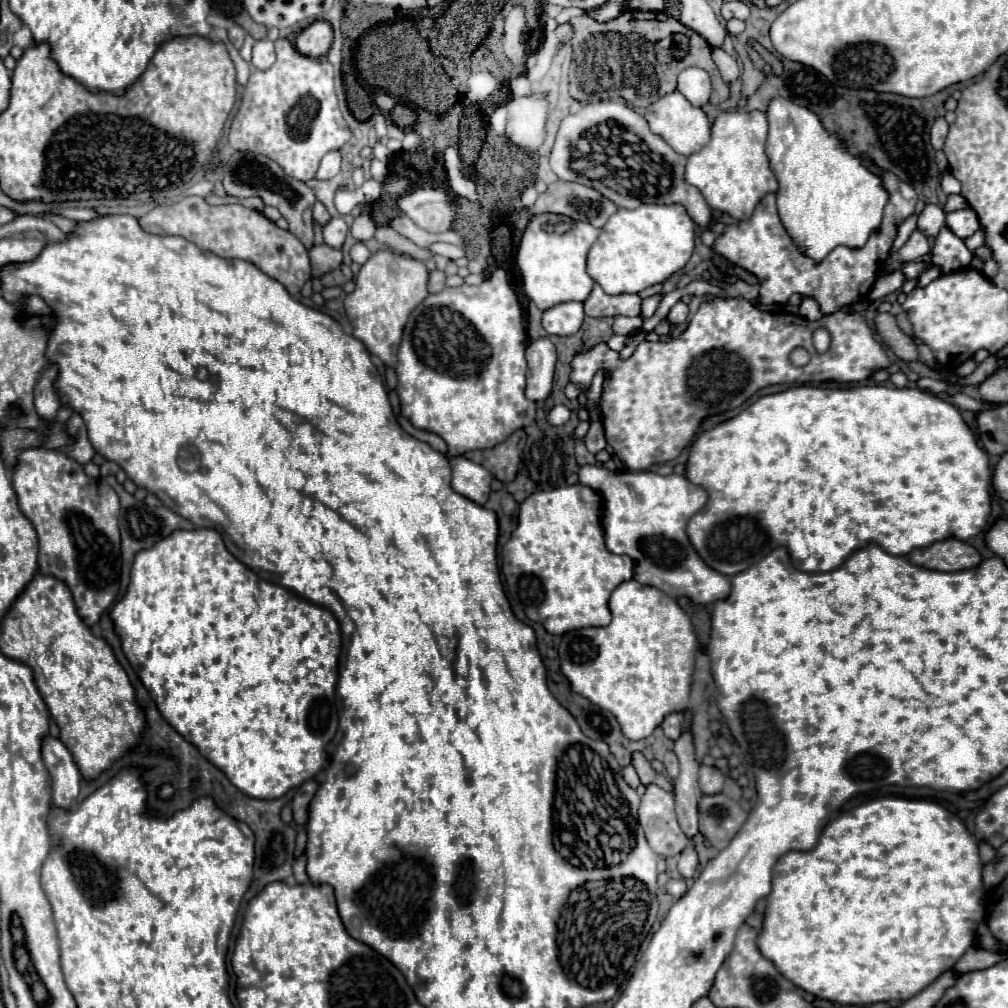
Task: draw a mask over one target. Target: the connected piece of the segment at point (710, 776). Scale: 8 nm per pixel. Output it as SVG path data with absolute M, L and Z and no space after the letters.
M702 765L702 767L700 767L698 783L700 783L700 789L702 789L704 795L716 795L716 793L722 791L724 775L722 775L720 771L716 771L714 767L706 767L706 765Z

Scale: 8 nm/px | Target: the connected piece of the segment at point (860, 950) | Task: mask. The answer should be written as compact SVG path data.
M886 796L871 799L860 807L842 812L826 825L818 845L812 851L790 851L778 859L772 871L772 891L764 913L764 927L758 937L760 953L774 963L774 967L790 979L796 987L834 1003L848 1005L872 1005L878 1001L908 1001L930 983L934 983L944 971L952 969L964 951L974 945L976 929L986 917L984 909L984 885L982 885L982 863L978 857L975 837L964 822L939 803L929 799L914 799L900 796Z

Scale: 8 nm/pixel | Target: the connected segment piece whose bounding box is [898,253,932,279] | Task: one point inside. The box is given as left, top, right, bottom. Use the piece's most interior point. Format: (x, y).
(914, 269)

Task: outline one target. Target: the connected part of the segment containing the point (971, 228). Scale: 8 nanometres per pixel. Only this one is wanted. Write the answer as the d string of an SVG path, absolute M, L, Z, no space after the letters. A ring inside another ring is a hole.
M958 209L946 215L946 225L960 237L966 239L978 231L978 217L972 209Z

